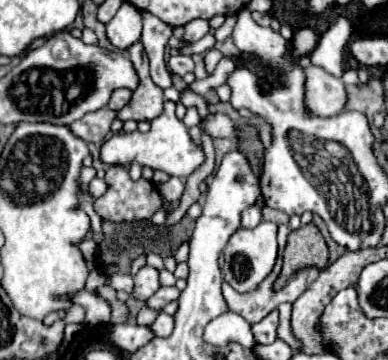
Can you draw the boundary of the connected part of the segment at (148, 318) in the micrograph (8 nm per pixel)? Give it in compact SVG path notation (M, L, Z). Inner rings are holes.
M146 305L146 307L142 307L140 313L138 313L138 323L150 327L150 325L156 321L158 315L160 315L160 309L148 309L148 305Z

